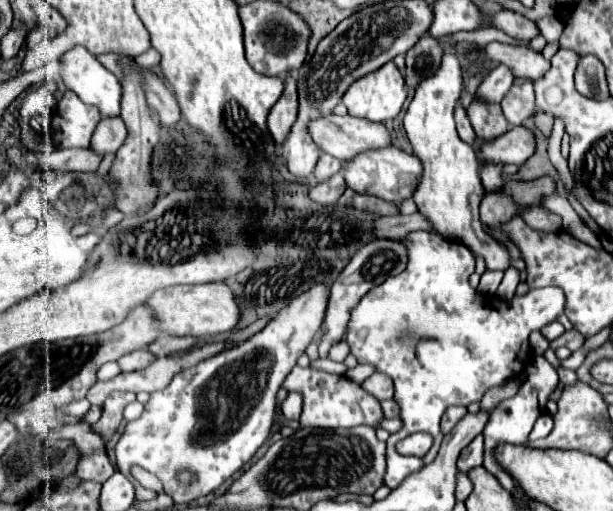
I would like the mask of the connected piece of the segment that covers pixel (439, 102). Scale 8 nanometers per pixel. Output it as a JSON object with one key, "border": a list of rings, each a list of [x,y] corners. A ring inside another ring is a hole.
{"border":[[[444,45],[444,59],[440,71],[436,75],[424,79],[416,87],[416,95],[406,111],[404,127],[408,139],[412,143],[414,155],[422,163],[422,177],[414,191],[414,201],[420,211],[430,223],[436,235],[444,239],[456,239],[466,245],[474,255],[480,255],[486,263],[486,269],[500,269],[506,271],[510,267],[508,251],[500,247],[490,235],[484,233],[482,223],[478,219],[478,205],[484,197],[484,187],[480,181],[478,157],[474,149],[464,143],[456,133],[454,123],[454,107],[458,103],[462,91],[462,71],[460,61],[456,57],[454,45]]]}

